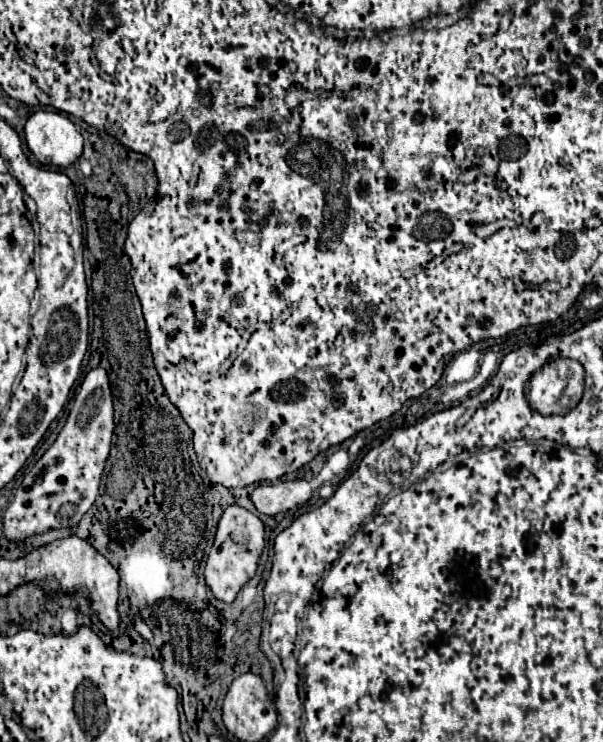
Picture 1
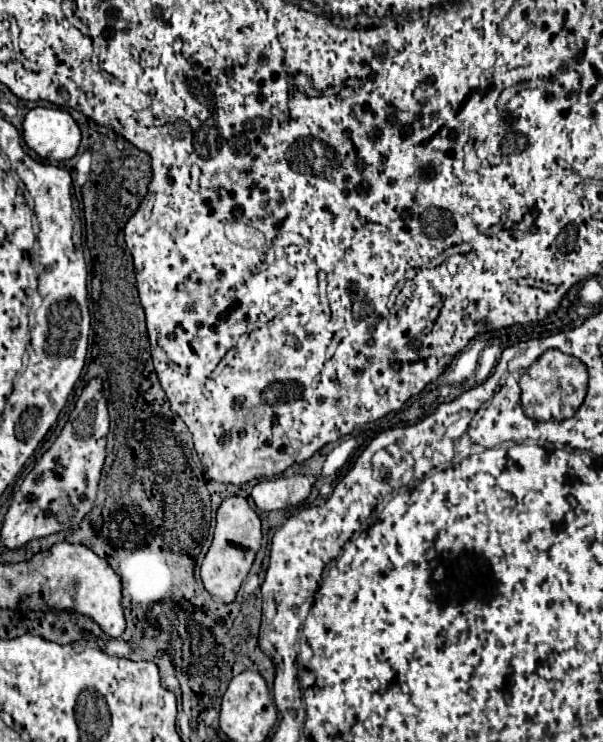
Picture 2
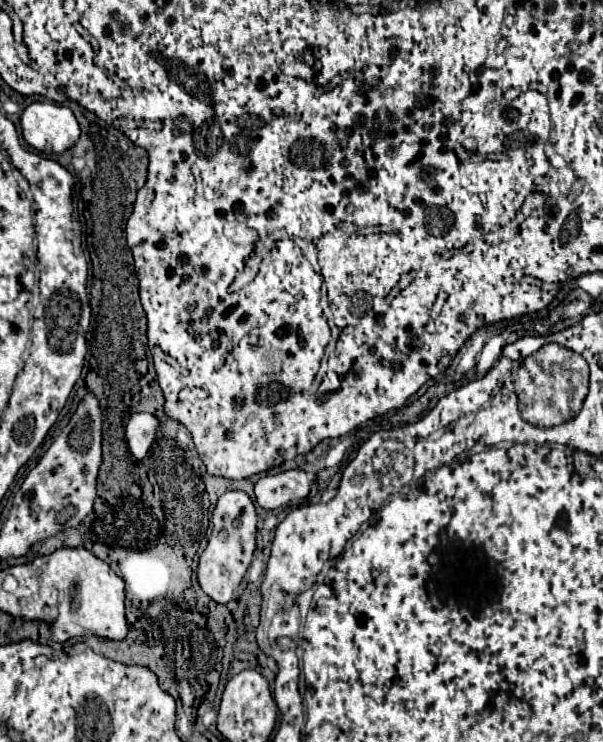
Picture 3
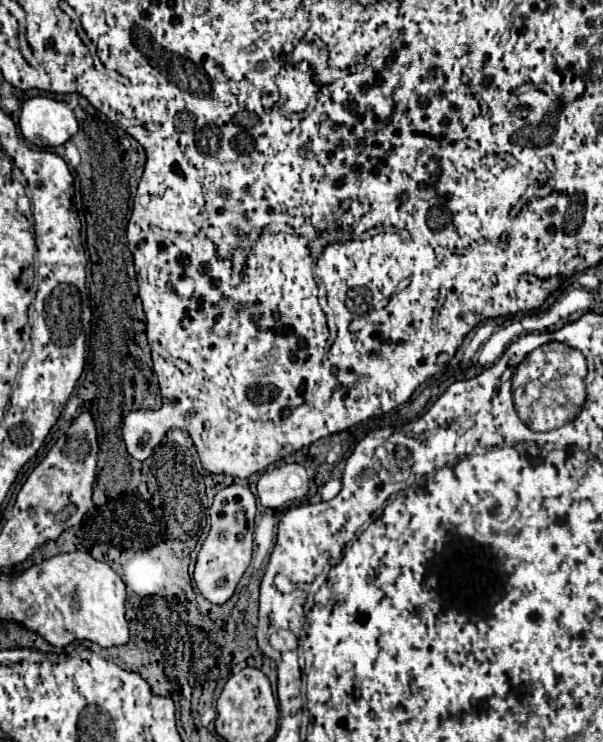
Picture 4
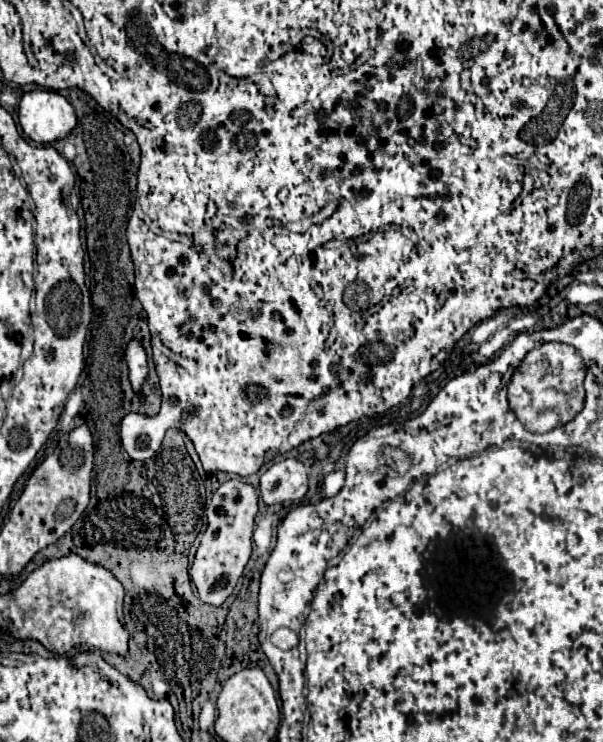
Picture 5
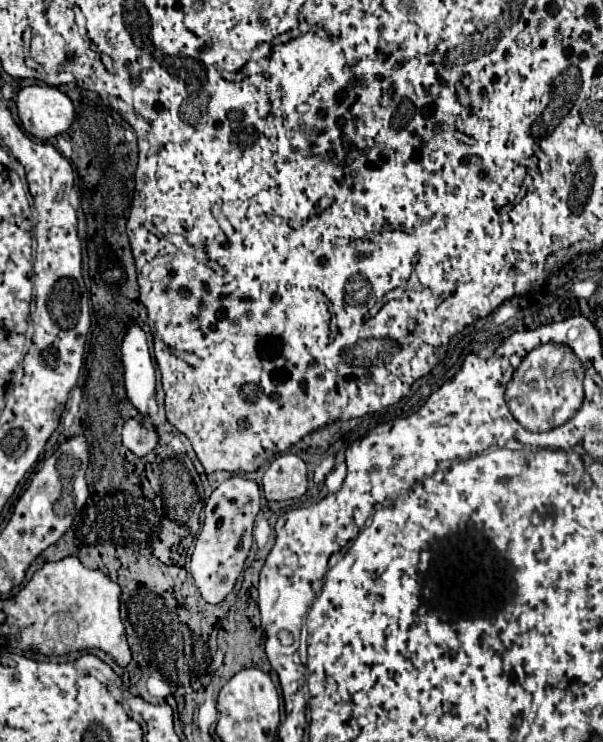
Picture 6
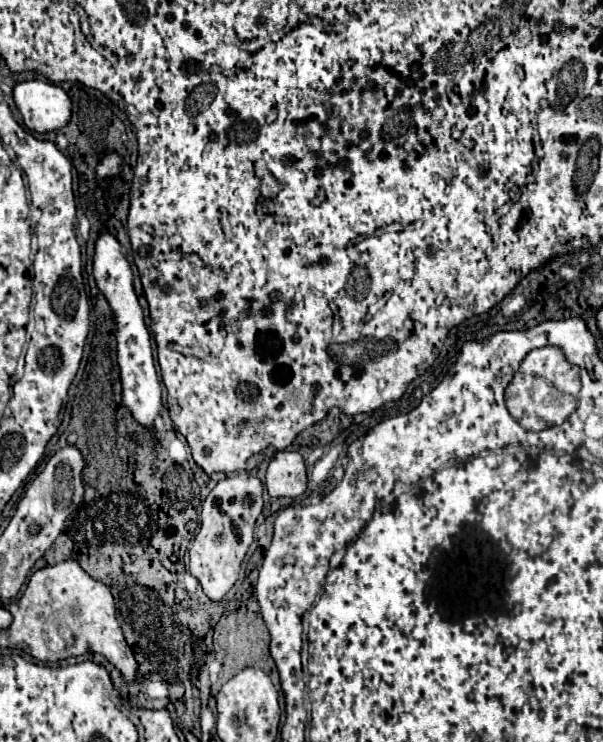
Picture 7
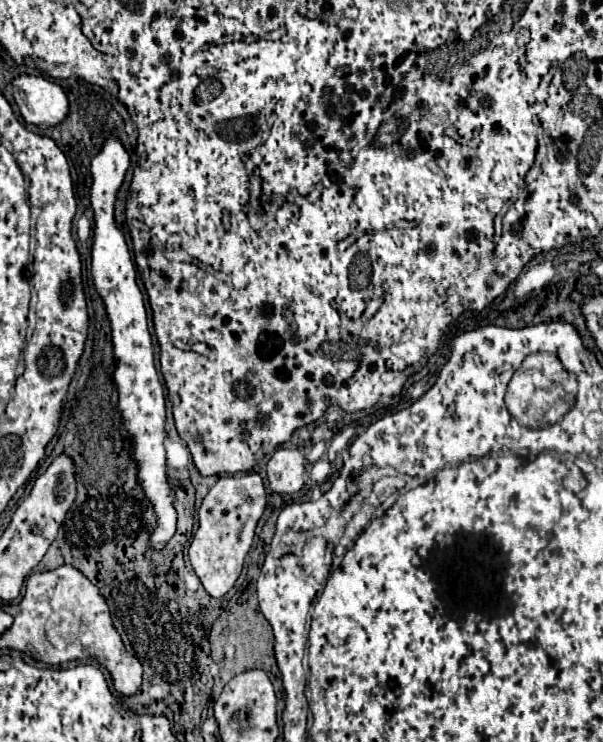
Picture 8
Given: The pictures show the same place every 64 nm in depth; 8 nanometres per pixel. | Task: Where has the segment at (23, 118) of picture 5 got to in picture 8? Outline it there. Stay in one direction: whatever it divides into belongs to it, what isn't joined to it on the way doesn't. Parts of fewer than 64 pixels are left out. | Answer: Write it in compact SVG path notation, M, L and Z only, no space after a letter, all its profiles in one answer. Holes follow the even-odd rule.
M22 74L12 80L12 88L14 102L28 124L54 126L66 118L68 98L60 84L48 78Z

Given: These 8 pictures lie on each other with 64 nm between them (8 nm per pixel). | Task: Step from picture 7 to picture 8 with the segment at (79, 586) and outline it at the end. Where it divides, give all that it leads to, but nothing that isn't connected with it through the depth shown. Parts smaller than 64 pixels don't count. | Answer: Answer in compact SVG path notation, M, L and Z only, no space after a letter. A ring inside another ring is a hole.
M60 566L56 570L32 574L26 580L26 598L20 600L18 608L14 626L8 630L10 636L6 638L6 646L12 650L30 654L34 660L50 666L94 658L110 672L114 688L122 696L132 696L142 686L142 664L126 652L98 588L76 568Z

